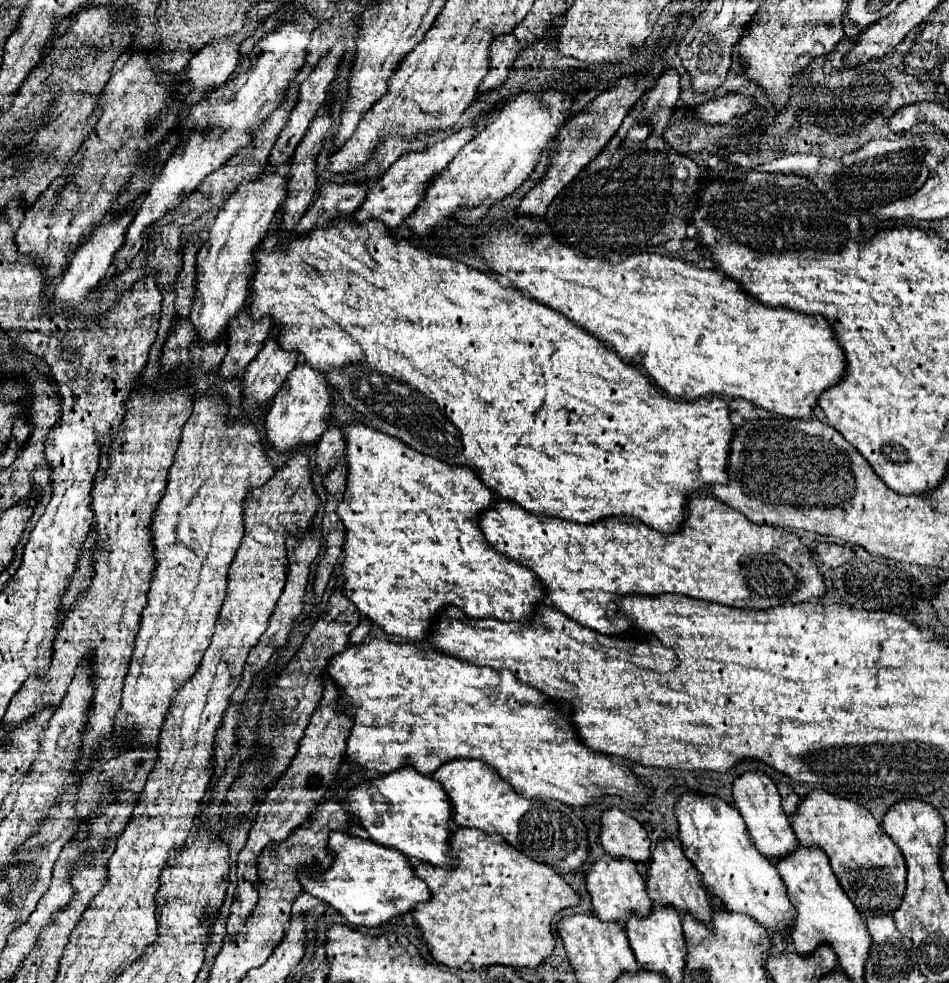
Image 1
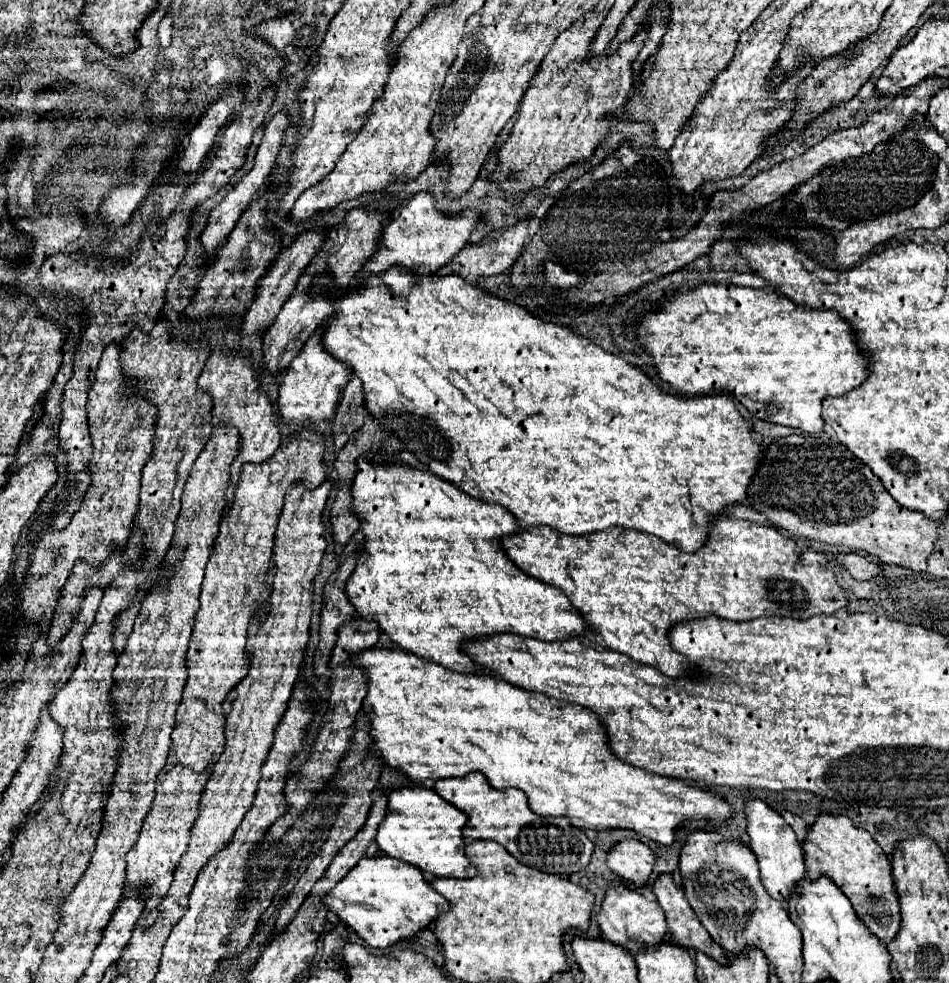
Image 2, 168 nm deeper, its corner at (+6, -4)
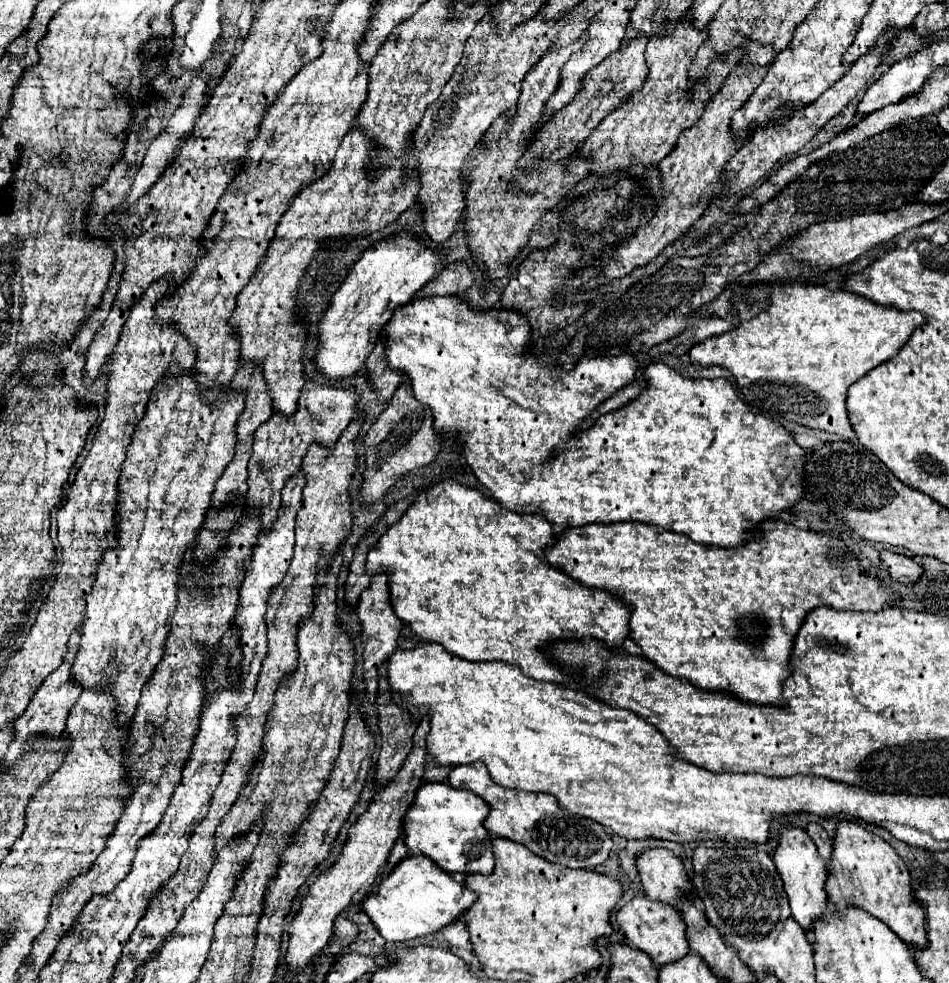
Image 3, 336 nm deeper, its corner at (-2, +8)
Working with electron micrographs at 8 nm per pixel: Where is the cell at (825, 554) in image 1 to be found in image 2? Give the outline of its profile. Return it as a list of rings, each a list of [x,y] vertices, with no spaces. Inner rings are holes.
[[[839,554],[837,558],[839,558],[841,566],[857,580],[873,580],[881,574],[879,564],[875,564],[869,558],[863,558],[859,554]]]

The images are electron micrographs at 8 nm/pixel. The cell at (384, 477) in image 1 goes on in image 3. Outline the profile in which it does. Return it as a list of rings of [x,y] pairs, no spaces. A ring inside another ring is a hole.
[[[447,478],[447,480],[439,480],[427,488],[421,488],[419,492],[423,492],[425,496],[417,496],[415,502],[407,508],[407,512],[401,516],[399,524],[391,526],[381,538],[379,542],[369,550],[367,554],[367,564],[365,564],[365,572],[369,576],[375,574],[385,574],[389,578],[389,592],[391,592],[391,604],[393,610],[397,614],[399,620],[403,620],[407,626],[411,626],[411,630],[425,642],[435,642],[441,644],[443,648],[447,648],[451,654],[471,660],[471,662],[487,662],[487,660],[499,660],[505,664],[513,664],[517,668],[521,668],[521,672],[525,672],[527,676],[533,676],[535,680],[545,680],[545,682],[569,682],[569,676],[565,676],[543,652],[543,646],[551,640],[557,638],[585,638],[585,636],[593,636],[597,640],[603,640],[609,648],[621,648],[623,640],[629,636],[629,608],[627,604],[623,604],[617,596],[605,592],[605,590],[595,590],[589,586],[583,586],[579,582],[575,582],[573,578],[569,578],[567,574],[563,574],[559,568],[551,566],[545,556],[543,550],[547,546],[553,544],[555,534],[551,524],[537,514],[519,514],[519,512],[511,512],[507,508],[503,508],[501,504],[497,504],[495,500],[489,500],[481,490],[469,488],[469,486],[461,486],[455,480]]]

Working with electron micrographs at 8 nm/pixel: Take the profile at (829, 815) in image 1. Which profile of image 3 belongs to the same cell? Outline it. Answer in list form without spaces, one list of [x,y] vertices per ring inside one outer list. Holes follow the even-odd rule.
[[[837,822],[831,862],[827,866],[825,890],[829,900],[837,908],[843,908],[847,902],[861,906],[863,910],[885,922],[905,944],[915,944],[921,948],[927,946],[925,914],[911,896],[911,876],[905,862],[889,842],[867,832],[857,822]]]

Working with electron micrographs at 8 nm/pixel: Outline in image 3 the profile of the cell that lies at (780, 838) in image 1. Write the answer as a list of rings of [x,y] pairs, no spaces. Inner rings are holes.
[[[791,824],[781,828],[781,838],[779,844],[773,852],[773,862],[777,866],[777,872],[783,880],[787,898],[789,898],[789,906],[791,906],[791,914],[793,918],[805,928],[811,928],[811,922],[817,920],[827,904],[827,892],[825,892],[825,880],[827,880],[827,864],[825,860],[819,856],[817,846],[813,844],[813,840],[809,838],[809,834],[803,828],[795,828]]]

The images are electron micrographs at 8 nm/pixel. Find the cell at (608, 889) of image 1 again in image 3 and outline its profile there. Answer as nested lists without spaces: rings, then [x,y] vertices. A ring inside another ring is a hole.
[[[647,896],[631,898],[623,908],[617,910],[617,924],[625,934],[625,944],[635,946],[651,956],[655,966],[663,966],[683,958],[689,952],[689,944],[685,940],[685,922],[677,908],[669,904],[661,904],[657,900],[649,900]]]

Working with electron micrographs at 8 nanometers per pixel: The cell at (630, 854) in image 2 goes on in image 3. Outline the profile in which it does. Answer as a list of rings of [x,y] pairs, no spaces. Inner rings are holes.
[[[645,848],[635,858],[641,884],[651,900],[661,900],[671,906],[693,886],[687,878],[683,862],[667,848]]]

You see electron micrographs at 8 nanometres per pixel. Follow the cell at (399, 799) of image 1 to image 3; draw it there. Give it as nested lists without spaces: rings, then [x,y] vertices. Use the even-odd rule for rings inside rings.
[[[427,782],[415,794],[411,808],[403,818],[405,844],[411,854],[425,854],[445,872],[493,872],[491,836],[483,828],[489,806],[483,798],[467,790],[455,790],[445,782]]]

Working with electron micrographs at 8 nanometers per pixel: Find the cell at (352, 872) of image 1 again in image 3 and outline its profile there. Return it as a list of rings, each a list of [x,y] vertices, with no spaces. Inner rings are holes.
[[[419,854],[401,860],[401,864],[379,882],[377,892],[361,900],[361,906],[387,942],[405,942],[441,930],[445,924],[457,920],[473,902],[475,894],[471,890],[437,868],[433,860]]]

